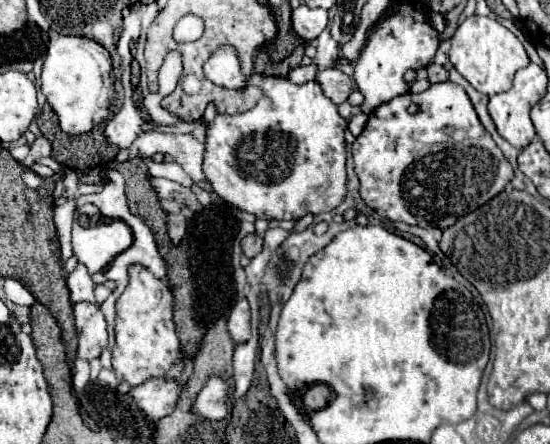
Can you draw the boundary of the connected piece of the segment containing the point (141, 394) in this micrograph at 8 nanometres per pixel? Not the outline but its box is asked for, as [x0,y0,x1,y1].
[129,380,183,422]

